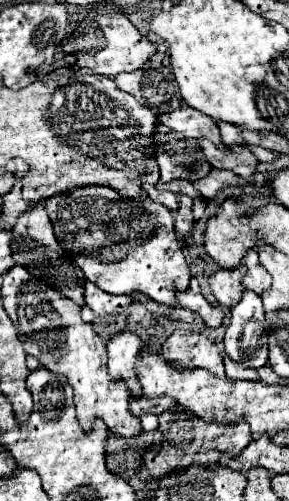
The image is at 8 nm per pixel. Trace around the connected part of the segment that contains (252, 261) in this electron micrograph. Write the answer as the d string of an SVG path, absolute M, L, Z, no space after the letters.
M249 249L249 251L245 253L243 263L247 265L247 275L243 277L243 287L255 291L257 295L261 295L265 289L269 289L271 277L269 277L269 273L261 267L255 249Z

